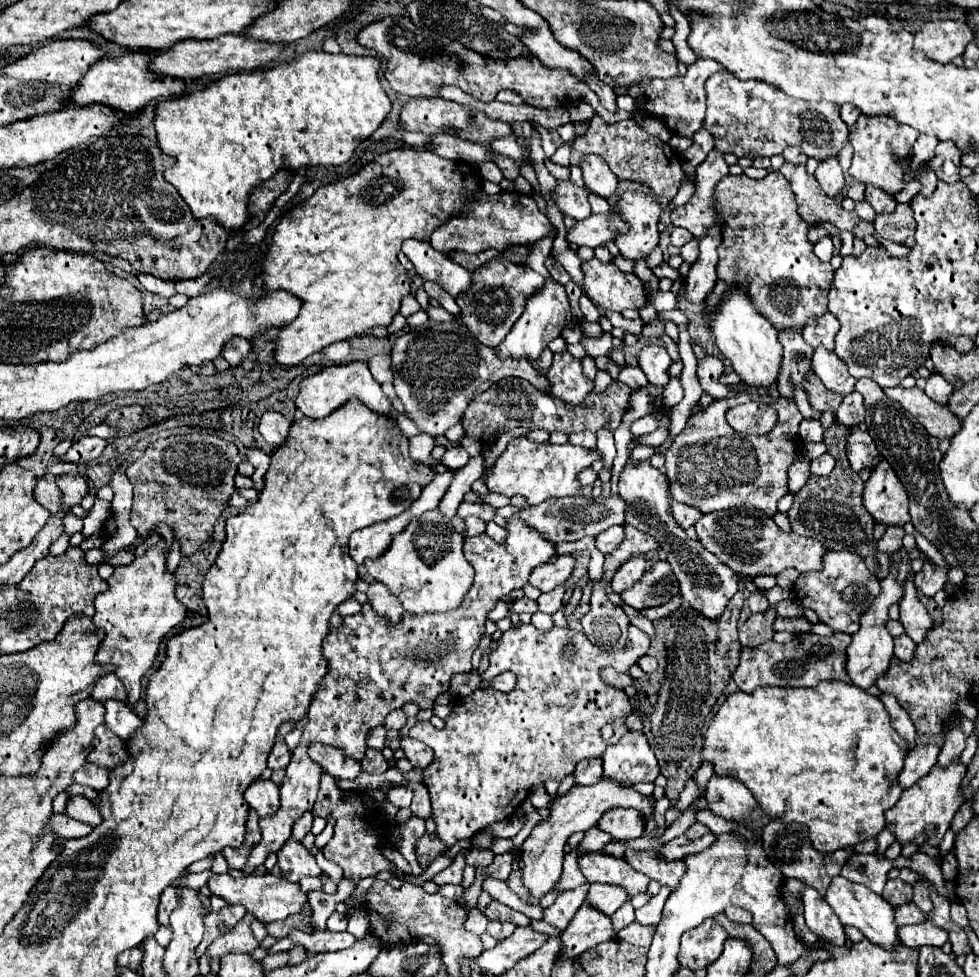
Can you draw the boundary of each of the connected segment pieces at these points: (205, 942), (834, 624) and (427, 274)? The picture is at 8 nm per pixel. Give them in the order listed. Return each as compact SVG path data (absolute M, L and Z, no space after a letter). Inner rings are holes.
M211 911L209 914L205 915L203 921L205 931L201 944L199 944L197 950L195 950L197 956L201 956L213 940L217 940L217 938L231 930L231 928L227 928L223 922L217 920L217 912L215 911Z
M827 552L823 558L823 570L815 570L809 574L801 574L793 586L795 598L803 608L813 610L823 624L827 624L833 632L853 634L859 630L859 618L879 592L879 578L873 576L863 558L849 552Z
M405 240L403 254L413 262L417 274L423 280L437 282L453 298L461 296L471 286L471 270L455 264L449 256L433 250L429 242Z

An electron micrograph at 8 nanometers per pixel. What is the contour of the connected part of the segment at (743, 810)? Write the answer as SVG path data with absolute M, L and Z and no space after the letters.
M713 776L705 788L705 800L707 808L729 822L745 820L751 816L753 806L757 806L753 794L749 788L743 786L743 782L729 778L729 776Z

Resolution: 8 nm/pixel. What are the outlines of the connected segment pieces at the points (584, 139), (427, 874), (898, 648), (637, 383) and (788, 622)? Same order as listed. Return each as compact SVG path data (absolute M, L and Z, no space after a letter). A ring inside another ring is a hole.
M593 116L587 132L577 140L573 140L571 150L581 152L585 156L595 154L603 158L619 180L645 184L649 190L653 190L655 196L663 196L669 200L677 194L681 182L687 178L687 174L681 168L679 156L673 154L669 144L663 144L659 138L651 136L647 130L637 126L631 118L615 124L605 124L599 116Z
M439 856L430 864L430 866L425 870L422 875L414 876L405 874L405 879L409 880L410 882L413 882L414 884L422 886L425 881L432 880L436 874L451 865L452 861L453 859L451 858Z
M901 634L899 638L895 638L895 656L899 660L903 660L903 662L911 660L913 652L915 652L915 644L907 634Z
M625 366L625 368L619 372L617 380L623 382L623 384L629 384L631 390L639 390L639 388L643 388L643 386L647 384L645 374L643 374L639 368L631 368L631 366Z
M777 616L777 620L773 622L773 632L787 630L787 632L793 632L793 634L801 634L801 632L809 632L809 628L811 628L811 624L805 618L783 618L783 616Z

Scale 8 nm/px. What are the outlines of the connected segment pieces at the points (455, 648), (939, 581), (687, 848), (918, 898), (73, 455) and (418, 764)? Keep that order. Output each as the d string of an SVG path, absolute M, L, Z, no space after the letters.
M509 518L503 528L507 530L505 544L495 542L485 532L479 536L473 536L473 538L465 538L463 552L465 552L467 562L475 568L475 578L473 578L473 586L467 590L459 608L455 608L451 612L441 612L441 614L421 614L421 616L405 614L401 624L397 624L393 628L393 626L387 626L385 620L381 616L377 616L369 604L365 604L363 612L359 612L355 616L345 616L341 626L331 628L331 632L325 638L325 646L323 646L323 654L329 662L329 670L327 670L325 678L319 682L317 694L313 694L313 702L309 706L309 722L305 724L298 747L291 753L291 762L285 768L287 774L281 784L281 808L277 810L275 816L261 818L261 822L259 822L261 832L263 832L261 846L257 846L251 852L247 866L243 868L245 874L253 872L255 866L263 864L269 852L277 852L291 838L293 822L305 810L313 808L323 769L308 757L307 750L309 750L311 742L323 742L323 744L335 746L335 748L343 750L345 754L349 754L351 758L361 760L367 750L365 740L367 740L369 730L375 726L381 726L389 712L401 708L407 702L417 704L421 710L431 708L433 700L441 692L447 692L451 676L471 670L471 656L479 646L481 634L485 632L487 612L495 606L495 602L501 596L505 596L507 592L511 592L515 588L523 588L529 580L531 570L543 562L549 562L549 558L555 556L555 550L557 550L557 544L551 544L547 538L541 538L541 534L537 534L537 530L529 530L529 526L525 526L525 522L521 522L517 518Z
M923 562L921 572L913 576L915 588L928 597L933 597L937 592L943 590L945 580L947 580L947 570L941 566L933 566L929 562Z
M711 832L705 834L703 838L695 840L695 842L687 840L685 836L679 836L679 838L671 840L671 842L667 842L665 846L661 846L659 858L661 860L683 860L689 854L695 854L695 852L701 852L701 850L709 848L713 842L715 842L715 834L711 834Z
M915 884L915 896L913 896L913 902L919 910L923 910L925 914L929 914L933 910L933 904L931 904L931 898L929 898L929 890L925 884Z
M81 436L79 440L73 442L73 446L65 452L65 456L61 458L63 462L77 462L77 464L85 464L91 462L95 458L101 456L101 452L105 450L107 440L103 438L95 438L95 436Z
M403 738L401 748L405 750L405 758L413 764L413 768L425 768L433 760L433 750L413 738Z

